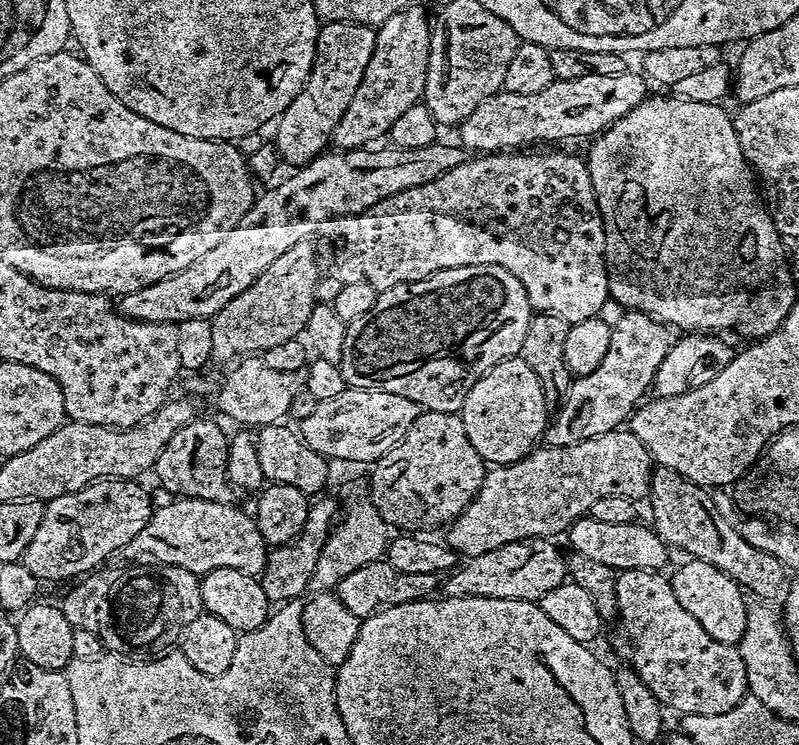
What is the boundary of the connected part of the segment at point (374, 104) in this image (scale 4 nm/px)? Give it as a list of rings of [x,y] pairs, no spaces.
[[[416,2],[409,3],[398,14],[390,14],[390,18],[376,28],[374,54],[370,54],[370,62],[366,62],[362,82],[358,82],[358,90],[354,90],[354,98],[350,98],[346,114],[342,114],[342,122],[334,126],[332,144],[337,149],[375,145],[379,136],[387,137],[390,126],[398,122],[403,112],[421,103],[426,86],[431,37],[430,19],[424,13],[423,6]]]

